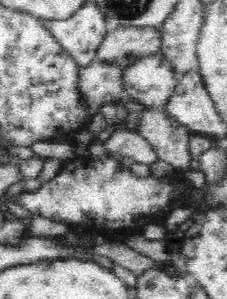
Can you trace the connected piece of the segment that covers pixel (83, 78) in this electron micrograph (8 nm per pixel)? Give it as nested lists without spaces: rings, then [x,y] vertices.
[[[94,60],[77,70],[76,90],[80,106],[96,121],[105,104],[124,100],[122,71],[116,65],[105,65]]]

